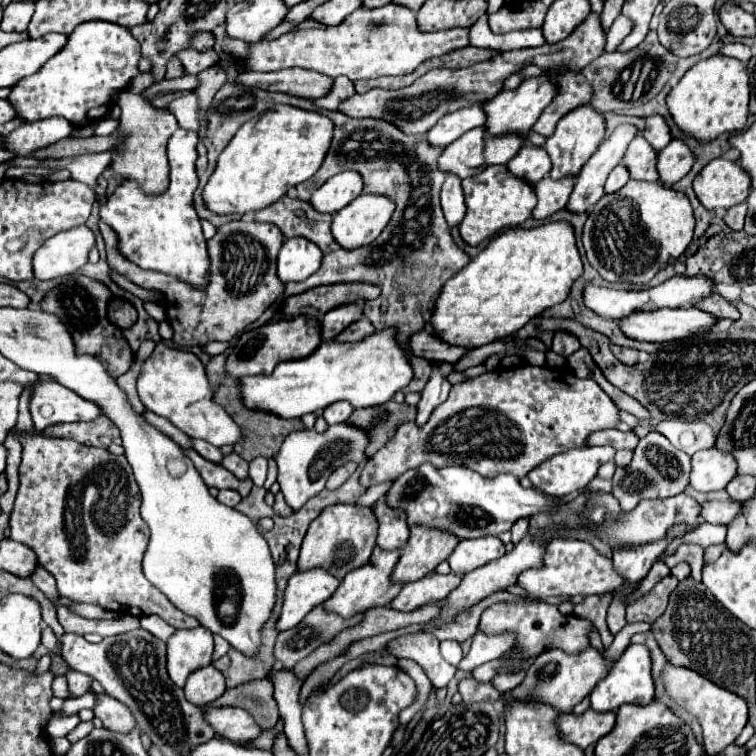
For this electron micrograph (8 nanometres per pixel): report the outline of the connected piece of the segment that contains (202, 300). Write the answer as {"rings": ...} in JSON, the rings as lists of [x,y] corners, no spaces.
{"rings":[[[234,220],[218,228],[216,236],[208,240],[208,284],[204,288],[192,286],[184,280],[178,280],[168,274],[140,270],[136,264],[124,260],[116,246],[116,232],[98,222],[100,234],[106,242],[106,258],[112,270],[124,274],[136,286],[146,290],[158,290],[166,296],[166,320],[174,330],[172,342],[178,346],[206,346],[208,342],[232,340],[238,332],[242,332],[248,324],[256,322],[264,310],[276,302],[284,292],[284,284],[276,278],[276,256],[282,246],[280,230],[268,224]]]}

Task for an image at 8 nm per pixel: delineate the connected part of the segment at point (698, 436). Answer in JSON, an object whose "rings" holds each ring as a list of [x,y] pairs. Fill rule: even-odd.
{"rings":[[[654,422],[650,426],[636,426],[634,434],[644,438],[648,432],[660,432],[666,436],[678,450],[686,454],[696,454],[698,450],[710,448],[716,444],[716,432],[704,422]]]}

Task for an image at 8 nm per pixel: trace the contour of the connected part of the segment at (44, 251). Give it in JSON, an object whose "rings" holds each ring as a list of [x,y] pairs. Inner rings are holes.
{"rings":[[[76,226],[48,238],[48,242],[44,242],[32,258],[34,278],[54,280],[76,272],[88,262],[88,252],[92,246],[94,234],[86,226]]]}

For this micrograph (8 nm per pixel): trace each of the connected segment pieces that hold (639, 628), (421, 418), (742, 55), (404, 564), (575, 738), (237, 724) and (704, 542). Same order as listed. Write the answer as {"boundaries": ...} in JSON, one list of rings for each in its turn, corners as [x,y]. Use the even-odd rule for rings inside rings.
{"boundaries":[[[[644,622],[626,624],[626,626],[614,636],[614,642],[612,642],[612,646],[604,652],[604,656],[606,656],[608,660],[616,660],[616,658],[628,648],[630,638],[632,638],[634,634],[638,634],[638,632],[648,632],[648,630],[650,630],[650,624],[644,624]]],[[[440,362],[438,366],[432,368],[432,378],[428,386],[422,390],[420,402],[418,402],[418,414],[416,414],[416,426],[424,426],[432,414],[432,410],[442,404],[450,392],[450,384],[446,380],[446,374],[452,372],[452,364]]],[[[724,44],[724,46],[718,50],[718,54],[736,58],[736,60],[740,60],[740,62],[746,64],[746,62],[750,60],[750,56],[752,56],[752,50],[750,50],[748,46],[744,46],[744,44]]],[[[412,526],[410,538],[402,548],[402,556],[392,572],[392,582],[412,582],[428,576],[444,562],[460,540],[440,528]]],[[[588,708],[584,714],[560,714],[558,726],[562,740],[572,742],[586,750],[590,744],[596,744],[602,736],[606,736],[616,724],[616,712],[600,714]]],[[[212,708],[204,716],[214,732],[226,740],[248,744],[260,736],[260,726],[254,722],[254,718],[240,708]]],[[[704,523],[694,531],[688,532],[682,538],[673,540],[661,557],[673,554],[680,544],[695,543],[706,549],[709,546],[725,542],[727,526]]]]}

